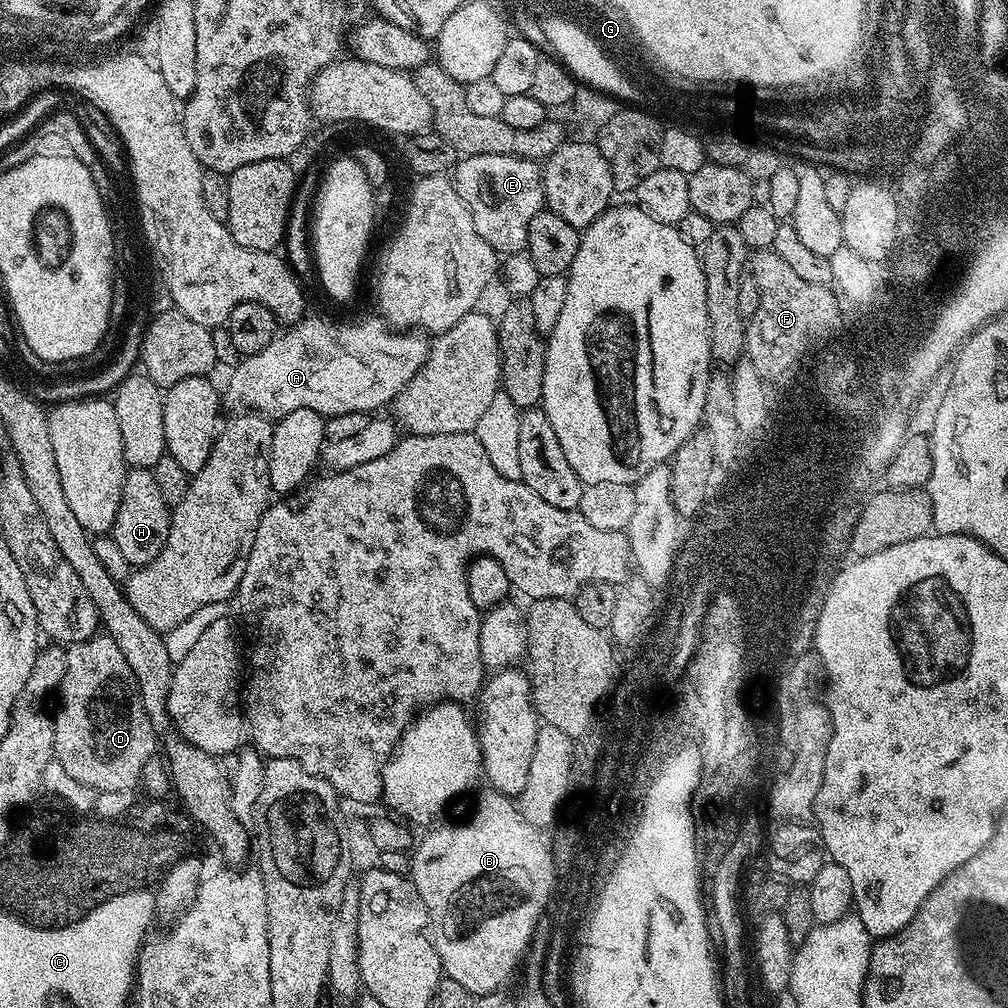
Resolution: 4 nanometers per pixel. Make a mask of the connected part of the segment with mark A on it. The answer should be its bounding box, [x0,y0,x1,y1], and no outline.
[228,318,429,418]

